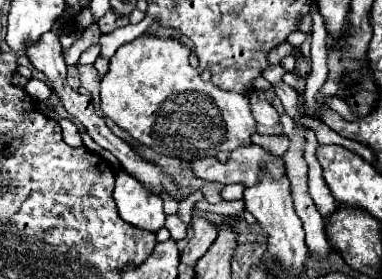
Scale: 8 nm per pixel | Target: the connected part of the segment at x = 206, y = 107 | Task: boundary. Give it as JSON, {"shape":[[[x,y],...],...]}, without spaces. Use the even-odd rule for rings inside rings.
{"shape":[[[149,33],[121,45],[109,61],[109,73],[101,81],[101,109],[105,117],[157,153],[185,161],[251,145],[257,121],[251,115],[249,95],[223,91],[211,81],[203,81],[199,71],[189,65],[189,53],[173,37]]]}

